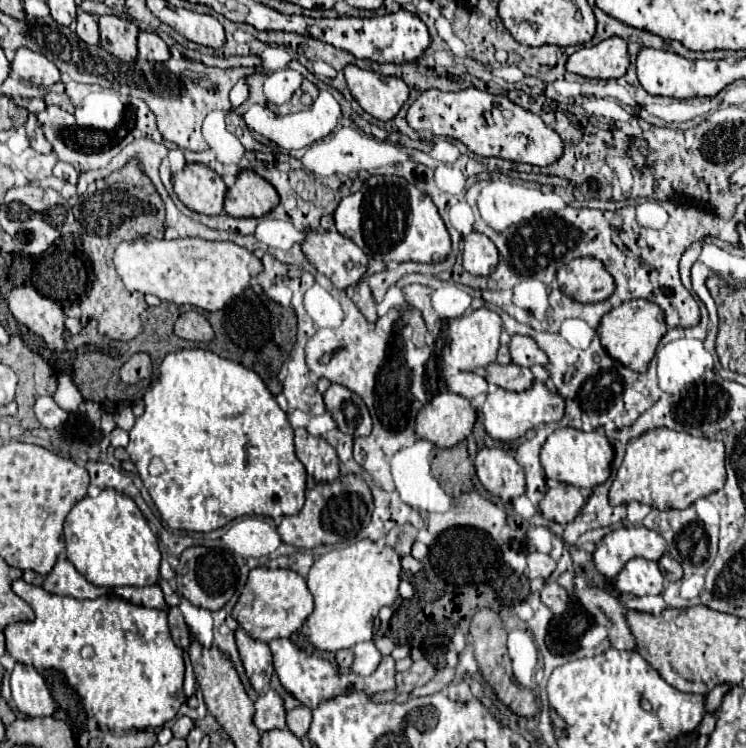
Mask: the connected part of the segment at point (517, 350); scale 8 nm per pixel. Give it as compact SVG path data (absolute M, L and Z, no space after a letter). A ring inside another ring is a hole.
M513 336L509 342L509 352L511 352L511 362L517 366L531 368L535 364L541 366L547 364L547 354L529 336Z

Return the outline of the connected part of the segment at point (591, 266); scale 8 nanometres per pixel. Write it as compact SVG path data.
M595 258L571 260L563 268L559 268L557 282L567 296L583 304L603 302L615 290L615 282L611 274Z

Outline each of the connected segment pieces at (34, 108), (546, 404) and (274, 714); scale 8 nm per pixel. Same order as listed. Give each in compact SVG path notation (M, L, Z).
M19 98L19 100L15 100L17 102L17 106L23 106L23 108L27 108L29 112L33 112L33 114L39 114L41 110L45 110L45 100L43 98L33 98L33 100L23 100L23 98Z
M543 382L533 384L533 388L529 388L527 392L507 392L503 388L491 388L487 394L487 400L483 404L483 424L487 434L493 440L501 440L501 442L515 442L517 438L521 438L527 430L537 428L539 424L547 424L547 422L557 422L561 420L565 414L565 400L559 394L551 394Z
M269 688L267 692L259 694L257 700L255 700L255 726L261 730L261 732L267 732L267 730L283 730L285 728L285 706L283 706L283 698L273 690Z

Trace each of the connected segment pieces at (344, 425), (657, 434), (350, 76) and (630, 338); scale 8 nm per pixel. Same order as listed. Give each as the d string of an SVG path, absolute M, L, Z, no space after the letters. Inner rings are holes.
M331 384L329 390L323 394L323 402L343 434L351 434L351 436L371 434L369 410L355 392L339 384Z
M655 428L639 438L629 440L625 460L609 490L609 504L641 502L657 510L683 510L703 496L723 488L725 474L725 444L709 438L695 438L669 428Z
M347 66L345 80L359 106L379 122L389 122L395 118L395 114L409 98L409 88L403 80L383 76L373 70Z
M627 300L619 308L607 312L599 324L599 338L601 344L607 348L609 356L641 374L647 372L647 366L655 356L655 348L665 332L667 332L667 324L665 324L663 310L649 300Z

